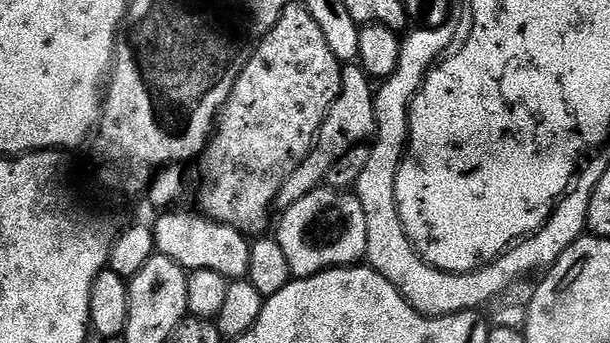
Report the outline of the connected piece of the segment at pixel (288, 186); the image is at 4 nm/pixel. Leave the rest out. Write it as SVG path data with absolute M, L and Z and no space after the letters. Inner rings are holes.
M345 65L341 69L341 92L337 95L337 100L331 105L323 125L317 130L317 138L313 140L313 147L309 150L302 163L292 171L283 181L283 187L277 193L276 210L283 213L295 201L307 197L307 193L316 191L318 187L325 183L325 174L331 165L343 153L347 153L352 147L360 147L368 144L372 140L376 129L375 105L373 96L375 94L374 84L371 82L365 70L359 65Z

